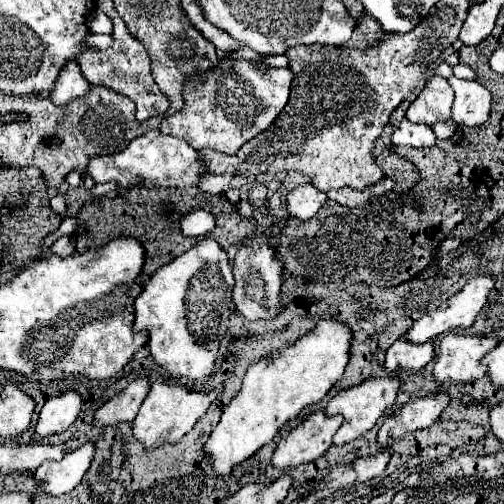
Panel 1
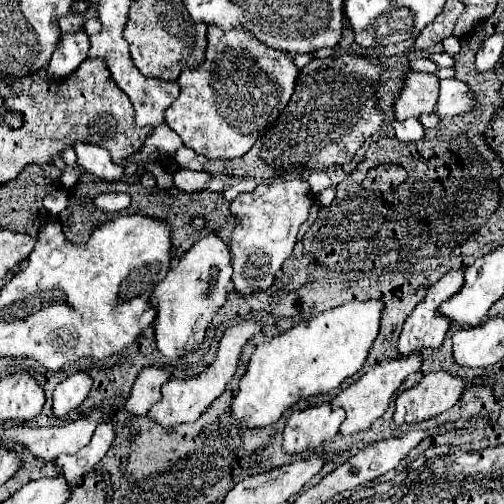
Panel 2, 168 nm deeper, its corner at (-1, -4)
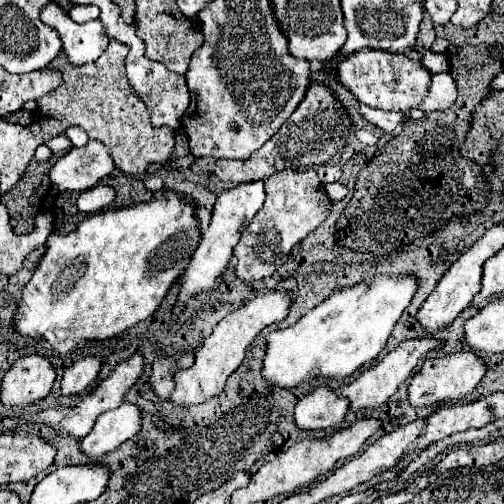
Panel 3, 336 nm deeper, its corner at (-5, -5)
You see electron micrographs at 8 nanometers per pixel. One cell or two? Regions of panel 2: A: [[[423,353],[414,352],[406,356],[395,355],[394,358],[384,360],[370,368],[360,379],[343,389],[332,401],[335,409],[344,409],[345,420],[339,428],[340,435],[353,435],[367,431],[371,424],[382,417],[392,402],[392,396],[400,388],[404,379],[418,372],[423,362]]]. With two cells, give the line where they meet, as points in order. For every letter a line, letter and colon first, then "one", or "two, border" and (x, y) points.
A: one

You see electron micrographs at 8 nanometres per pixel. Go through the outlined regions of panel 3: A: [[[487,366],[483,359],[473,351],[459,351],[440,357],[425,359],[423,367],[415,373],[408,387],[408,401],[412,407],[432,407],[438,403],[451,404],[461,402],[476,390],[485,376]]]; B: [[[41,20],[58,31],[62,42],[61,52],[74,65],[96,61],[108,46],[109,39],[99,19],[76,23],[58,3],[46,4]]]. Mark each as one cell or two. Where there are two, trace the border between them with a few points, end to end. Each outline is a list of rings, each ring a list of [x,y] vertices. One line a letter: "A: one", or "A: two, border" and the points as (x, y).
A: one
B: one

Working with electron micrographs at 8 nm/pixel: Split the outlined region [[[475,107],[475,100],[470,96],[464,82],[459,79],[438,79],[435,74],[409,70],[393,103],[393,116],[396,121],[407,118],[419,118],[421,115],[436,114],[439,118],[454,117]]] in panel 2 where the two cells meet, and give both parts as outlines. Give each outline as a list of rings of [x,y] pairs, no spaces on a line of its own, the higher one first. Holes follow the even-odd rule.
[[[409,70],[393,103],[396,121],[432,114],[438,101],[439,79],[435,74]]]
[[[439,79],[438,95],[433,113],[440,119],[463,114],[475,107],[475,100],[470,96],[469,89],[459,79]]]

